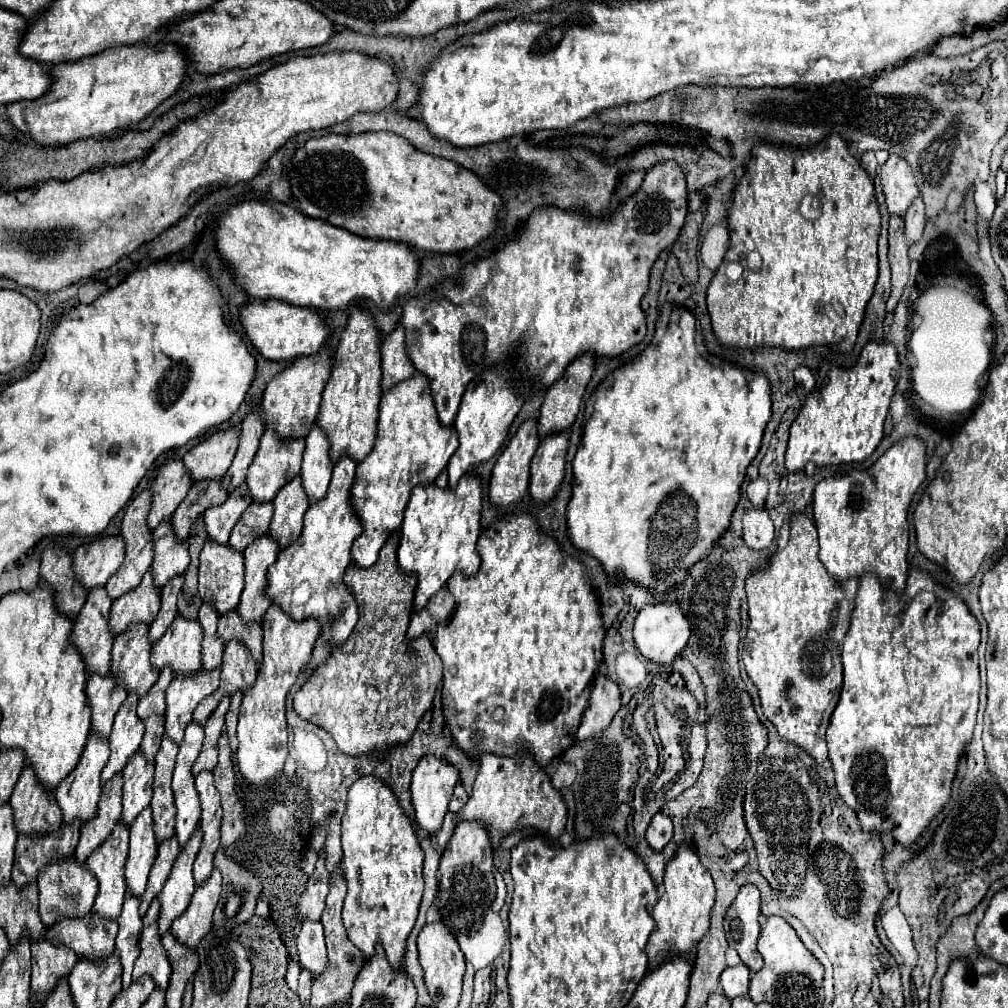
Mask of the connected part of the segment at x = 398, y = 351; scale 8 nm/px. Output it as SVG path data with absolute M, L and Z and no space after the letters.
M398 327L382 339L382 391L386 393L398 381L408 379L414 373L414 367L406 355L404 347L404 327Z

